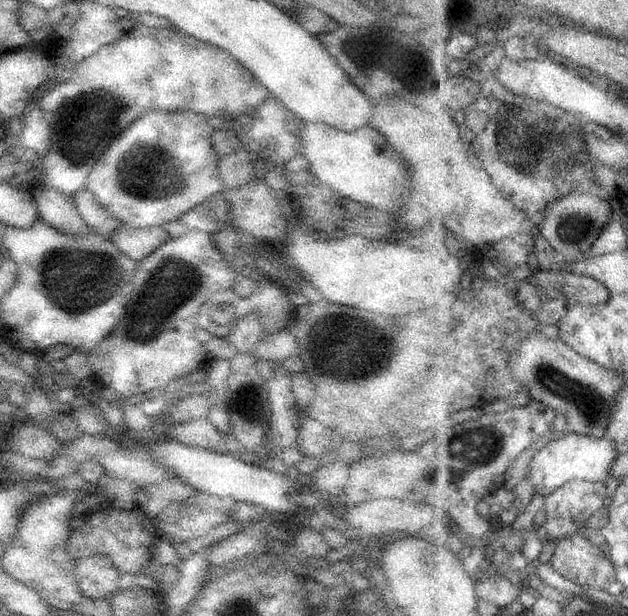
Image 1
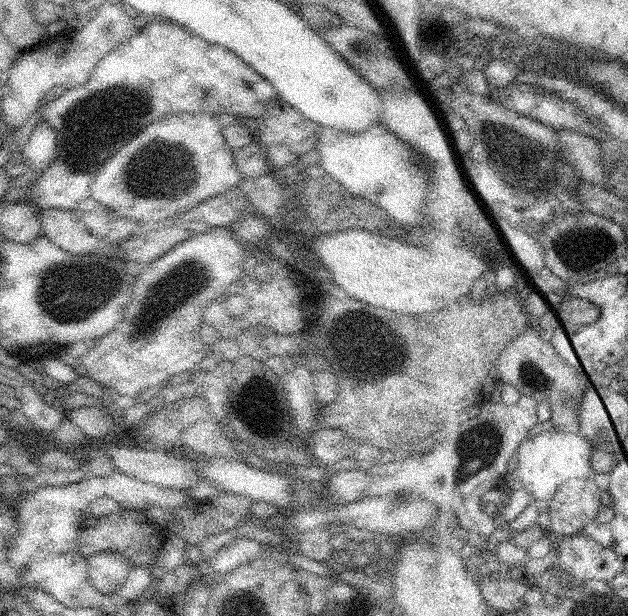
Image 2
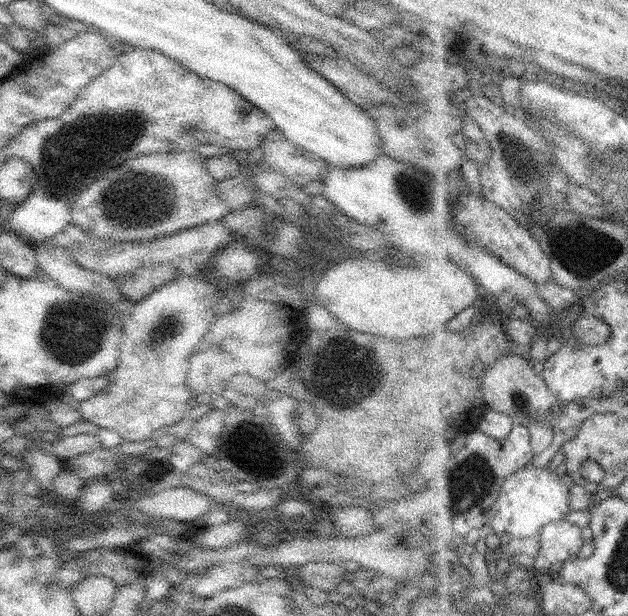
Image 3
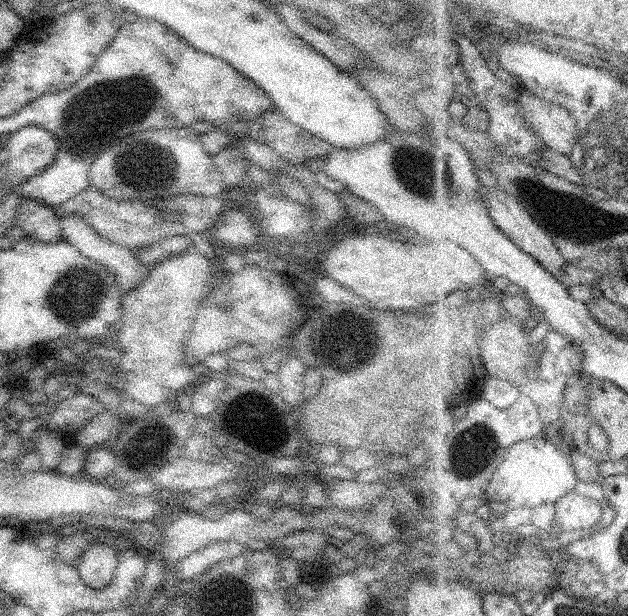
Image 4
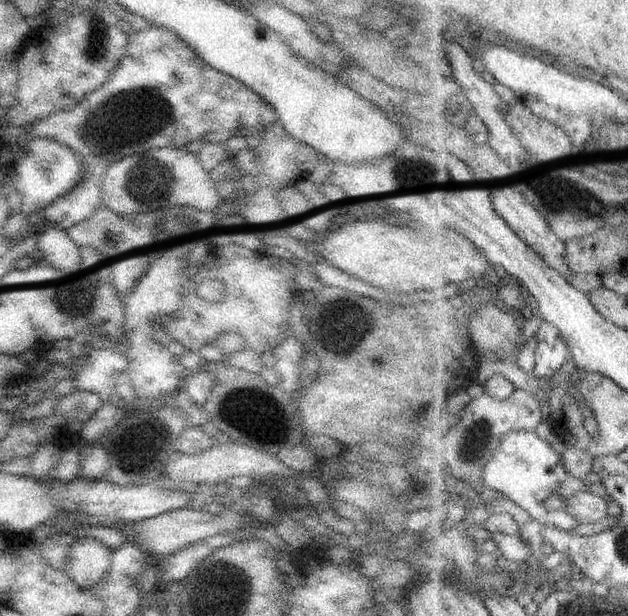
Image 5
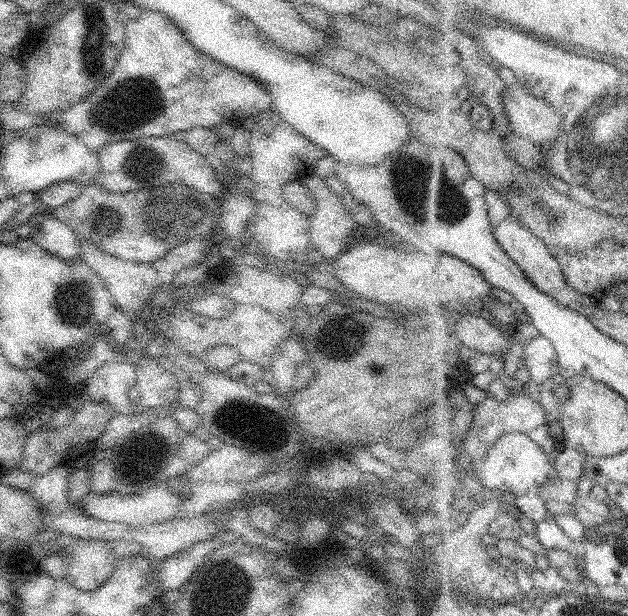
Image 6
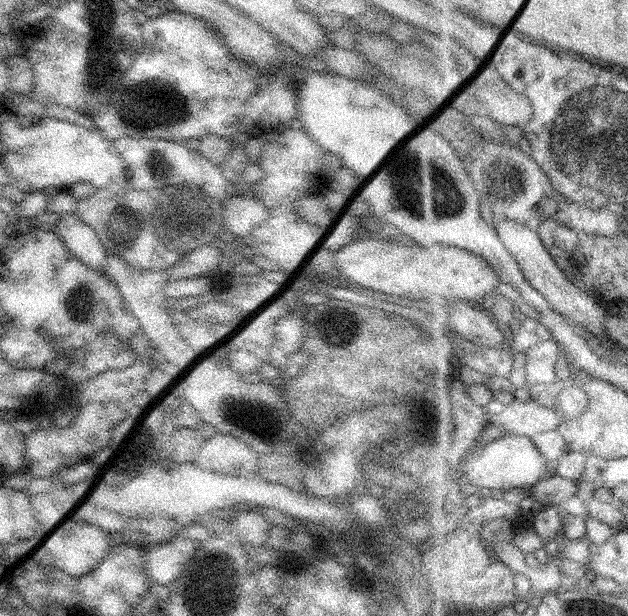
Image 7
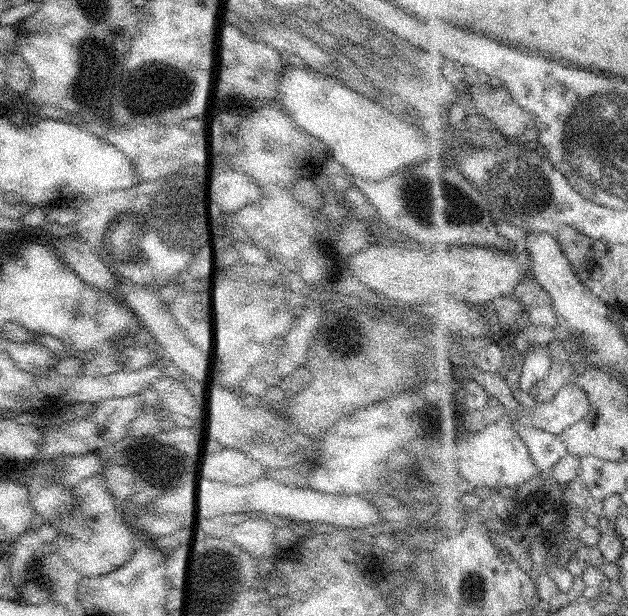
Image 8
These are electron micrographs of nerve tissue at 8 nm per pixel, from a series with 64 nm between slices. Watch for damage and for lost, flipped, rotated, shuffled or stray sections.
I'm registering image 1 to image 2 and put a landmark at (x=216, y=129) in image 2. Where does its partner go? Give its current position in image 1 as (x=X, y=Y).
(x=202, y=133)

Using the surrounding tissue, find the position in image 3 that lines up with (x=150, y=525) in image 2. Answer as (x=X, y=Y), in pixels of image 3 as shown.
(x=139, y=552)

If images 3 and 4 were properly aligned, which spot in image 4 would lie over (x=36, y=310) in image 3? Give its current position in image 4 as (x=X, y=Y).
(x=44, y=268)

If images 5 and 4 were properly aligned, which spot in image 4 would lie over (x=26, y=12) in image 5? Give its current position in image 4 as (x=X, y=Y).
(x=20, y=7)

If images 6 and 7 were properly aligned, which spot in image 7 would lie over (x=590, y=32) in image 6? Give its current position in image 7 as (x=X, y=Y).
(x=574, y=28)

